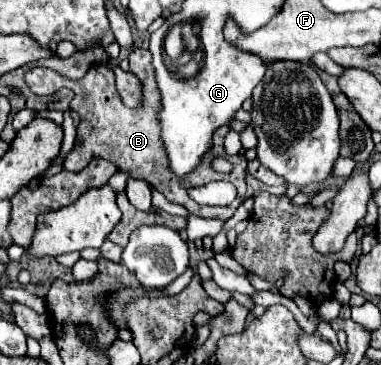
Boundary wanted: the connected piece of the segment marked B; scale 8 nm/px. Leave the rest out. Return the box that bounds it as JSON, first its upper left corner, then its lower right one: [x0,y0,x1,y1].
[25,49,249,221]

